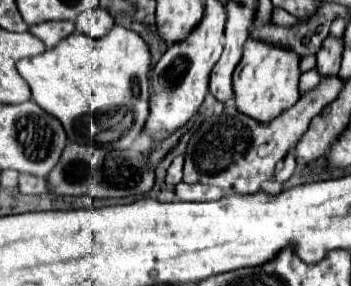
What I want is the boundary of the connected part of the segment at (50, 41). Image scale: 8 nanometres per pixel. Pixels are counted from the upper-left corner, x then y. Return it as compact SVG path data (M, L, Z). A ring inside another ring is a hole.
M43 22L37 26L29 28L39 40L43 40L43 44L47 48L53 48L59 44L59 40L71 36L75 32L75 24L73 22Z

